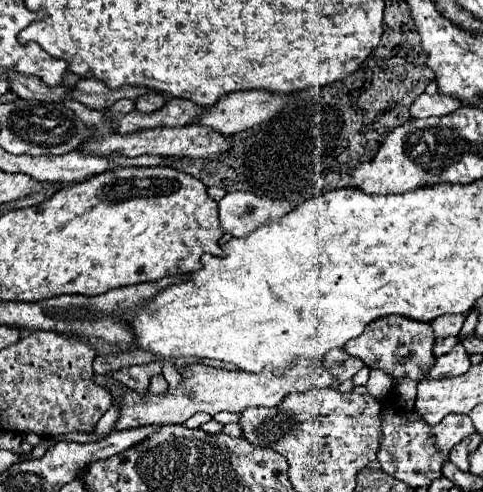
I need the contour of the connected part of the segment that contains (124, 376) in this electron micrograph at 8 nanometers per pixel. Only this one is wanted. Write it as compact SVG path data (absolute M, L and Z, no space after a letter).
M153 361L153 363L147 363L147 365L133 365L133 367L113 371L113 373L109 373L109 377L119 381L125 387L137 391L137 393L145 393L149 379L155 373L161 373L161 367L163 367L161 361Z

